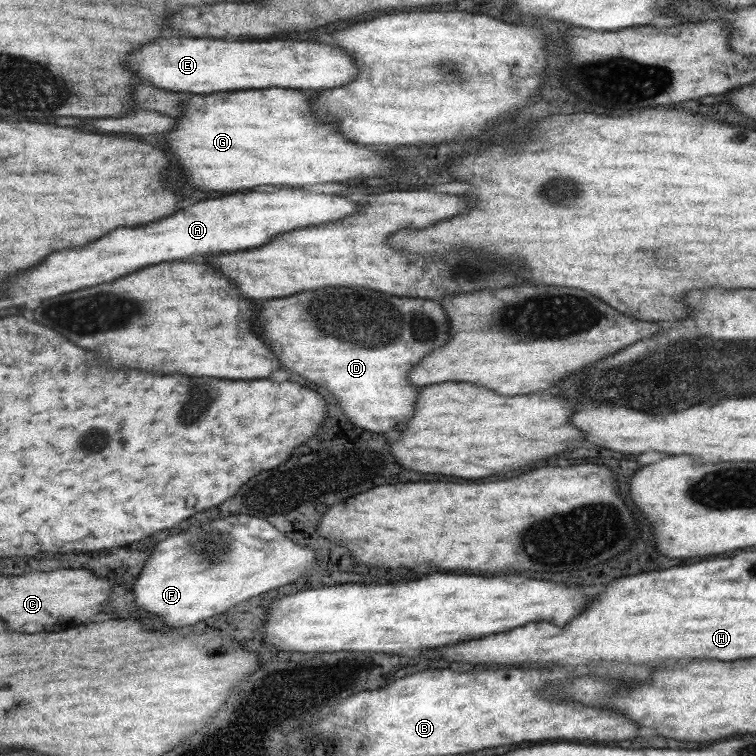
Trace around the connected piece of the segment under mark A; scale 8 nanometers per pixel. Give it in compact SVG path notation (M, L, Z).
M277 190L277 192L247 192L231 194L223 198L201 200L183 212L175 212L169 218L145 224L139 228L117 228L105 238L89 244L81 250L57 252L49 260L41 262L39 268L13 280L9 298L17 306L37 300L55 298L81 288L111 282L113 278L125 276L139 270L139 266L153 266L169 260L185 261L209 254L227 254L259 248L273 236L341 220L351 212L359 210L359 202L331 194L313 194L307 190Z

